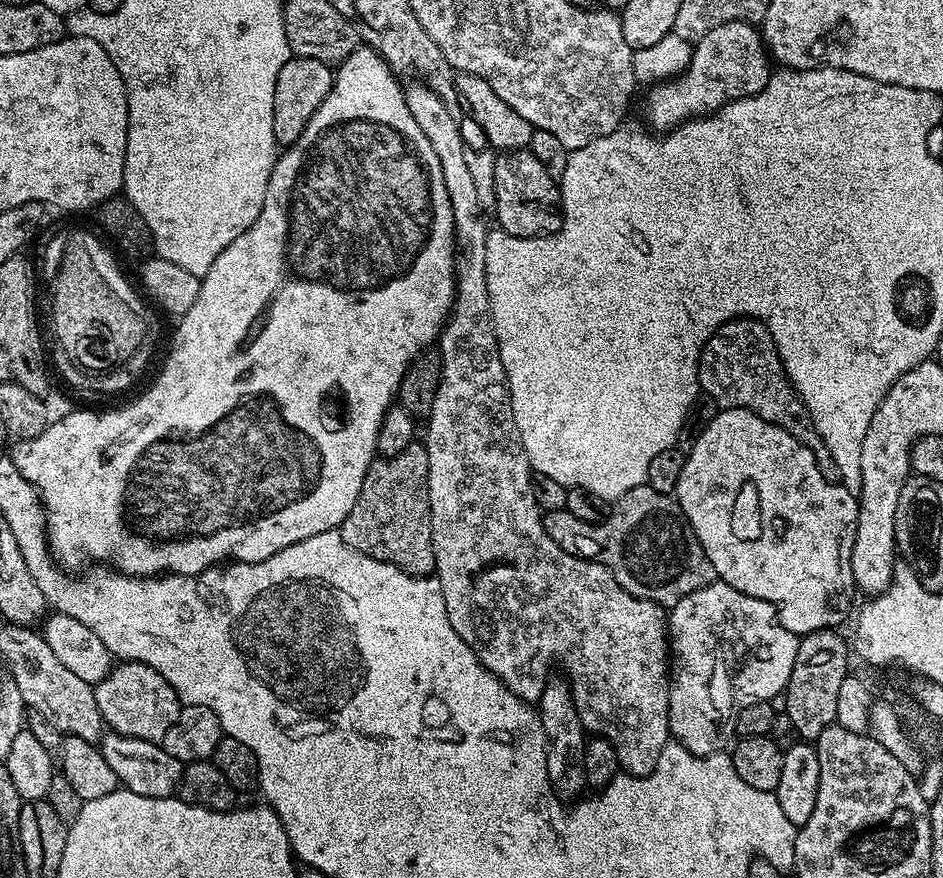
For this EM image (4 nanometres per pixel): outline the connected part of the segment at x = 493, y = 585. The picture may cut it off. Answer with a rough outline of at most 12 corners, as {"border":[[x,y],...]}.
{"border":[[453,109],[456,297],[428,424],[435,577],[515,696],[564,667],[629,776],[670,742],[666,612],[550,538]]}

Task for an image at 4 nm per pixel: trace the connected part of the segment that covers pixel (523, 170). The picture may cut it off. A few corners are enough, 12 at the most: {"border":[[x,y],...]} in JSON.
{"border":[[530,150],[494,162],[499,231],[550,236],[560,186]]}

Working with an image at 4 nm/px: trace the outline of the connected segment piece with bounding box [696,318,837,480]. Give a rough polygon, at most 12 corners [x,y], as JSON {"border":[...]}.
{"border":[[726,321],[704,343],[701,393],[778,426],[837,479],[774,338]]}

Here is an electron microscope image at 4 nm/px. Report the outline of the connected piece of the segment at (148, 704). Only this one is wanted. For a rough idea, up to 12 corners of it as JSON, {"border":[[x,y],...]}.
{"border":[[117,663],[94,686],[103,723],[160,744],[182,707],[158,670]]}

